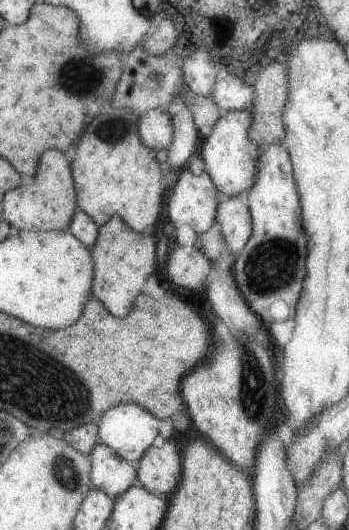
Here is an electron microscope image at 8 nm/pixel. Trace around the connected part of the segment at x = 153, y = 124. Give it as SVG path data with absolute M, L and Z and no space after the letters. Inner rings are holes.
M154 109L142 113L137 119L137 135L145 147L166 150L173 137L171 117L166 109Z

